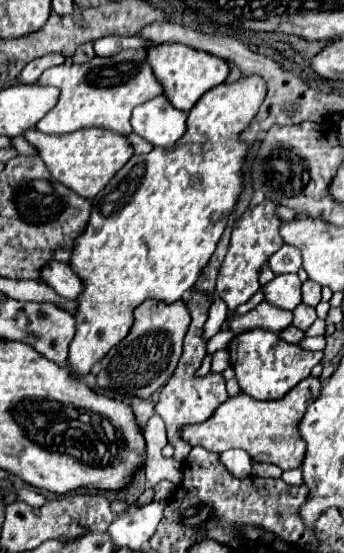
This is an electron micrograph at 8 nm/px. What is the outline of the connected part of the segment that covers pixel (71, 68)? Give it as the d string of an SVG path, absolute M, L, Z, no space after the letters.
M138 48L120 50L118 54L108 58L94 56L92 62L86 64L60 64L56 68L48 68L38 82L60 88L60 100L36 124L36 128L44 134L66 134L88 126L100 126L128 136L132 132L130 126L132 108L164 92L146 58L148 50Z

